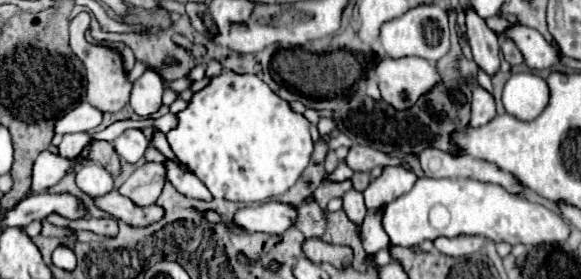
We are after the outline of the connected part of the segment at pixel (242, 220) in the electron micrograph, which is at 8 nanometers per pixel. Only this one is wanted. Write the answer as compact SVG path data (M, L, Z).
M262 203L260 207L246 207L236 211L232 225L240 227L246 233L270 233L280 235L288 227L292 227L296 221L296 211L290 205L284 203Z

